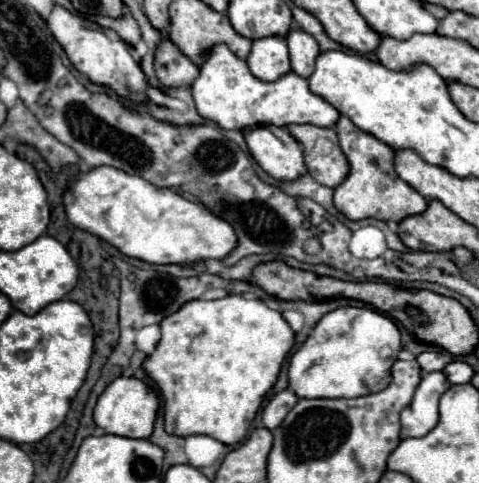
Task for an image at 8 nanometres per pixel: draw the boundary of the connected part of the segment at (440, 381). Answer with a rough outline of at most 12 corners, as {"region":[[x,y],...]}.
{"region":[[442,371],[422,377],[400,413],[400,439],[424,437],[438,423],[450,389]]}

